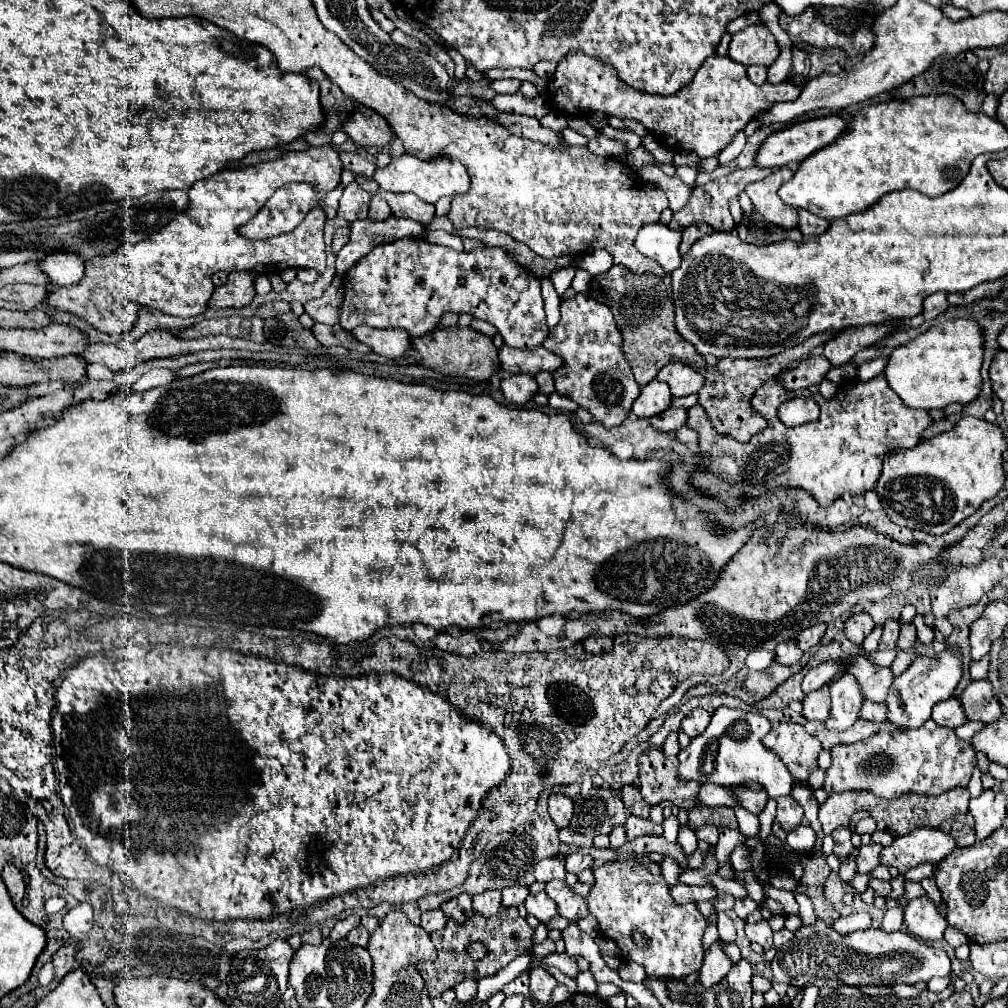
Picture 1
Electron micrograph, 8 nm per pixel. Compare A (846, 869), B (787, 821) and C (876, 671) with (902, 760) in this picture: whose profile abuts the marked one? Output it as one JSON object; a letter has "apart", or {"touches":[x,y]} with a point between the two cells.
{"A":"apart","B":"apart","C":"apart"}

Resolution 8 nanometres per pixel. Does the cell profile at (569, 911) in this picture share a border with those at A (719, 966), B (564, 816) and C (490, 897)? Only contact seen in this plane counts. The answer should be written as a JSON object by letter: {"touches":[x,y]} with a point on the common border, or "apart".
{"A":"apart","B":"apart","C":"apart"}

